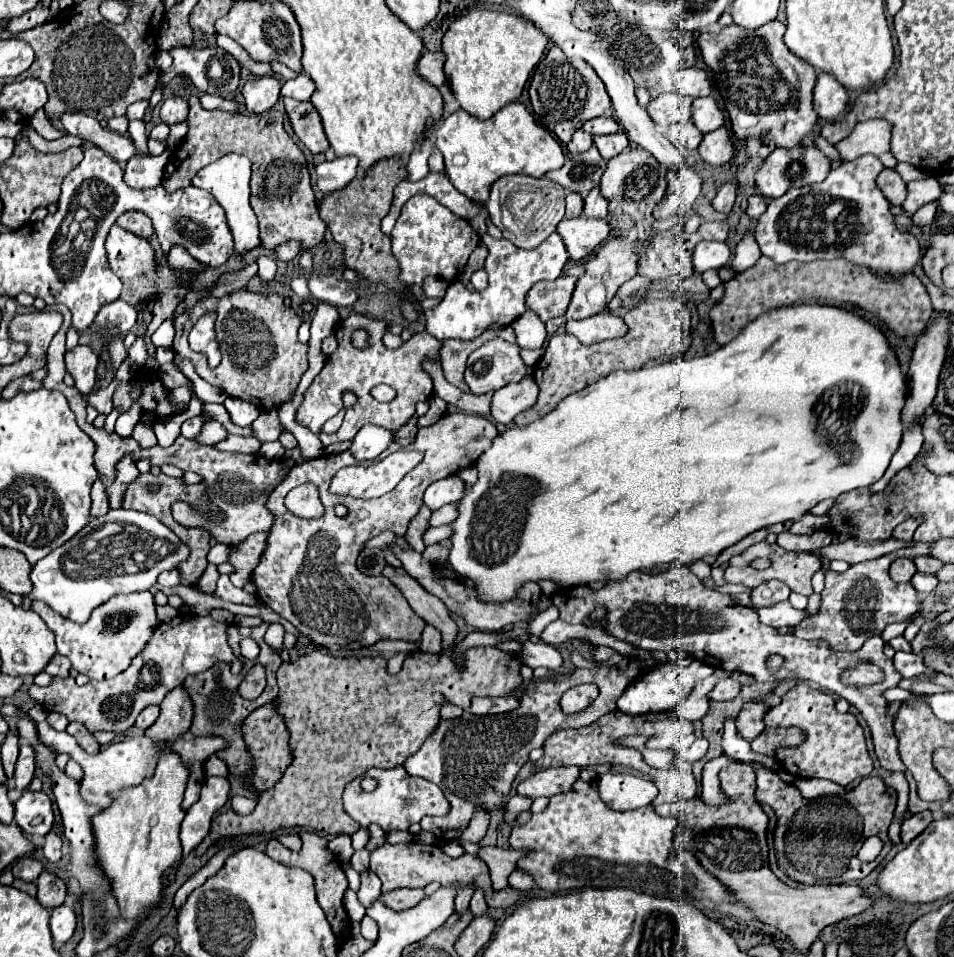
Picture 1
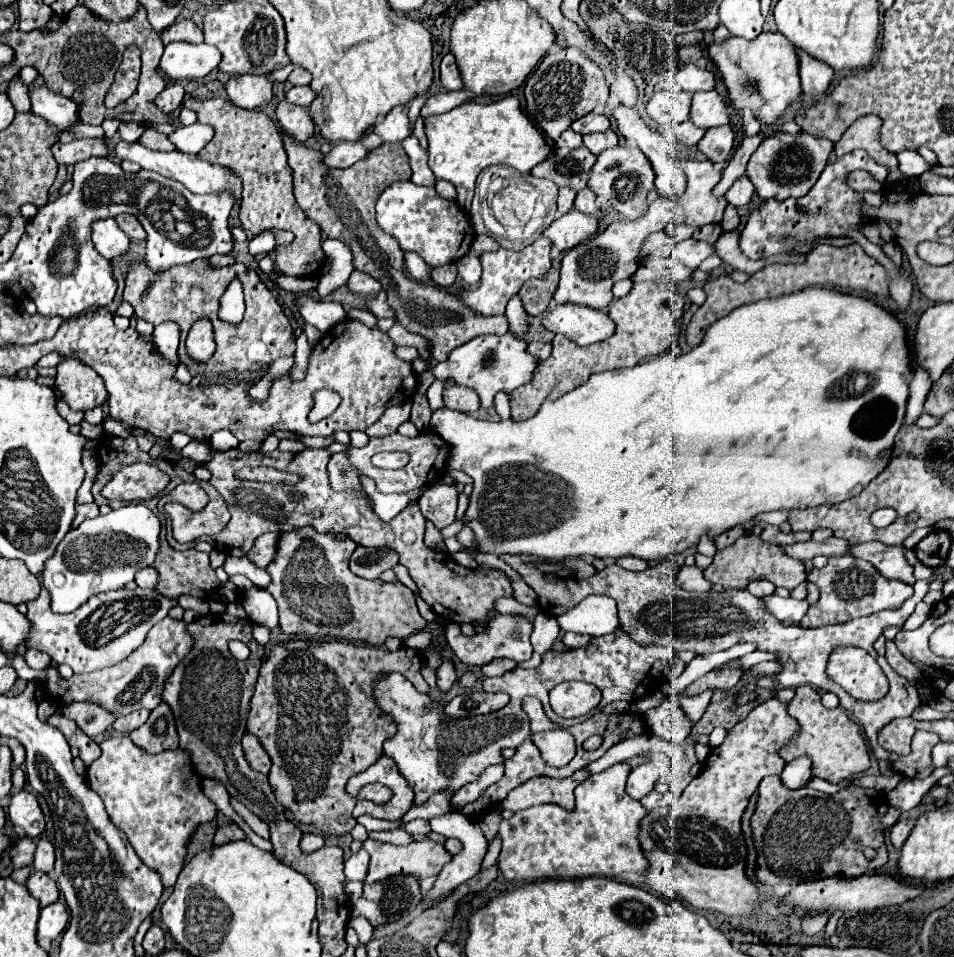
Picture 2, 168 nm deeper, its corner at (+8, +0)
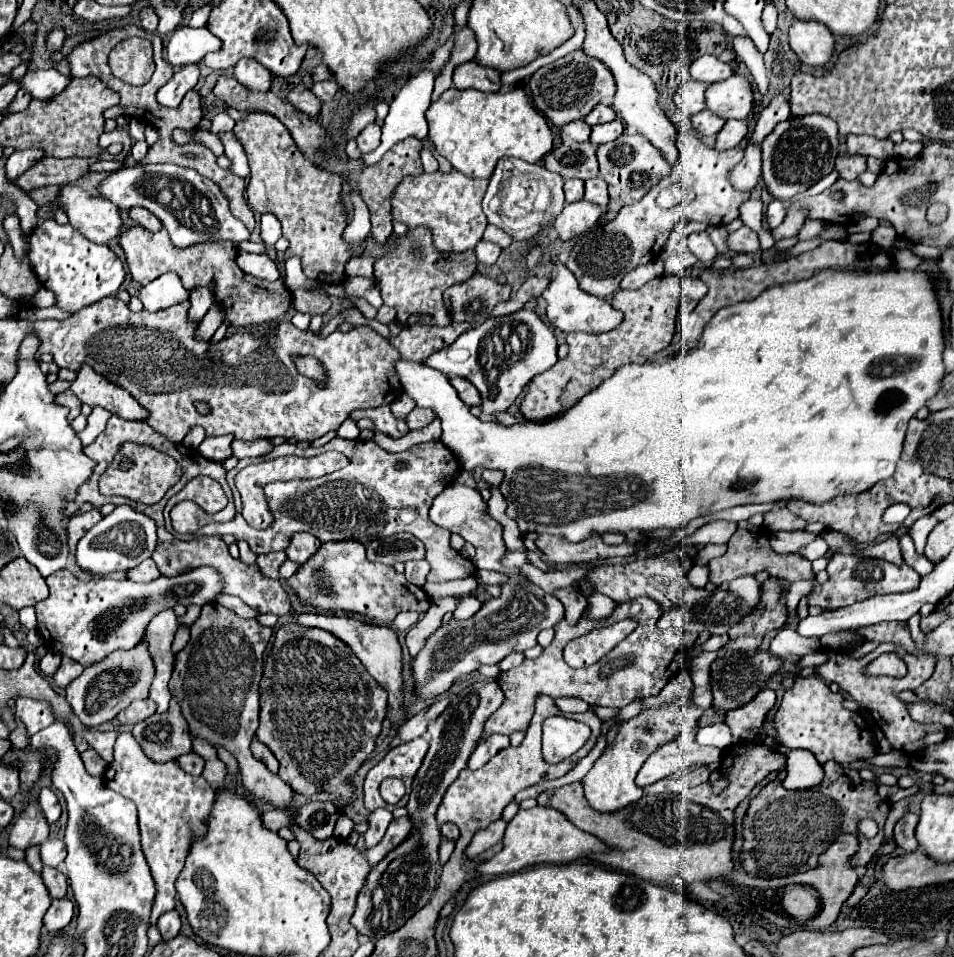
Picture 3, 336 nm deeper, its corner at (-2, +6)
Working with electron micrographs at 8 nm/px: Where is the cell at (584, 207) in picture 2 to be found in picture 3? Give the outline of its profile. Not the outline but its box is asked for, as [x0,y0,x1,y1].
[584,178,608,208]

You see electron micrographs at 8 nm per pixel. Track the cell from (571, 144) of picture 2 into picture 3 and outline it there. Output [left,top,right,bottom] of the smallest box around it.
[560,120,592,142]

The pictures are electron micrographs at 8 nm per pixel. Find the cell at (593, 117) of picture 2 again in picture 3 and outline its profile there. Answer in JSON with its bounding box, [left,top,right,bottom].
[584,104,616,126]

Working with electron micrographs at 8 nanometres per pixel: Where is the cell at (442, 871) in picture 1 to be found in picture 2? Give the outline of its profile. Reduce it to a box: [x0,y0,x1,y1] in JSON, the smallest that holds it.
[362,840,452,884]

